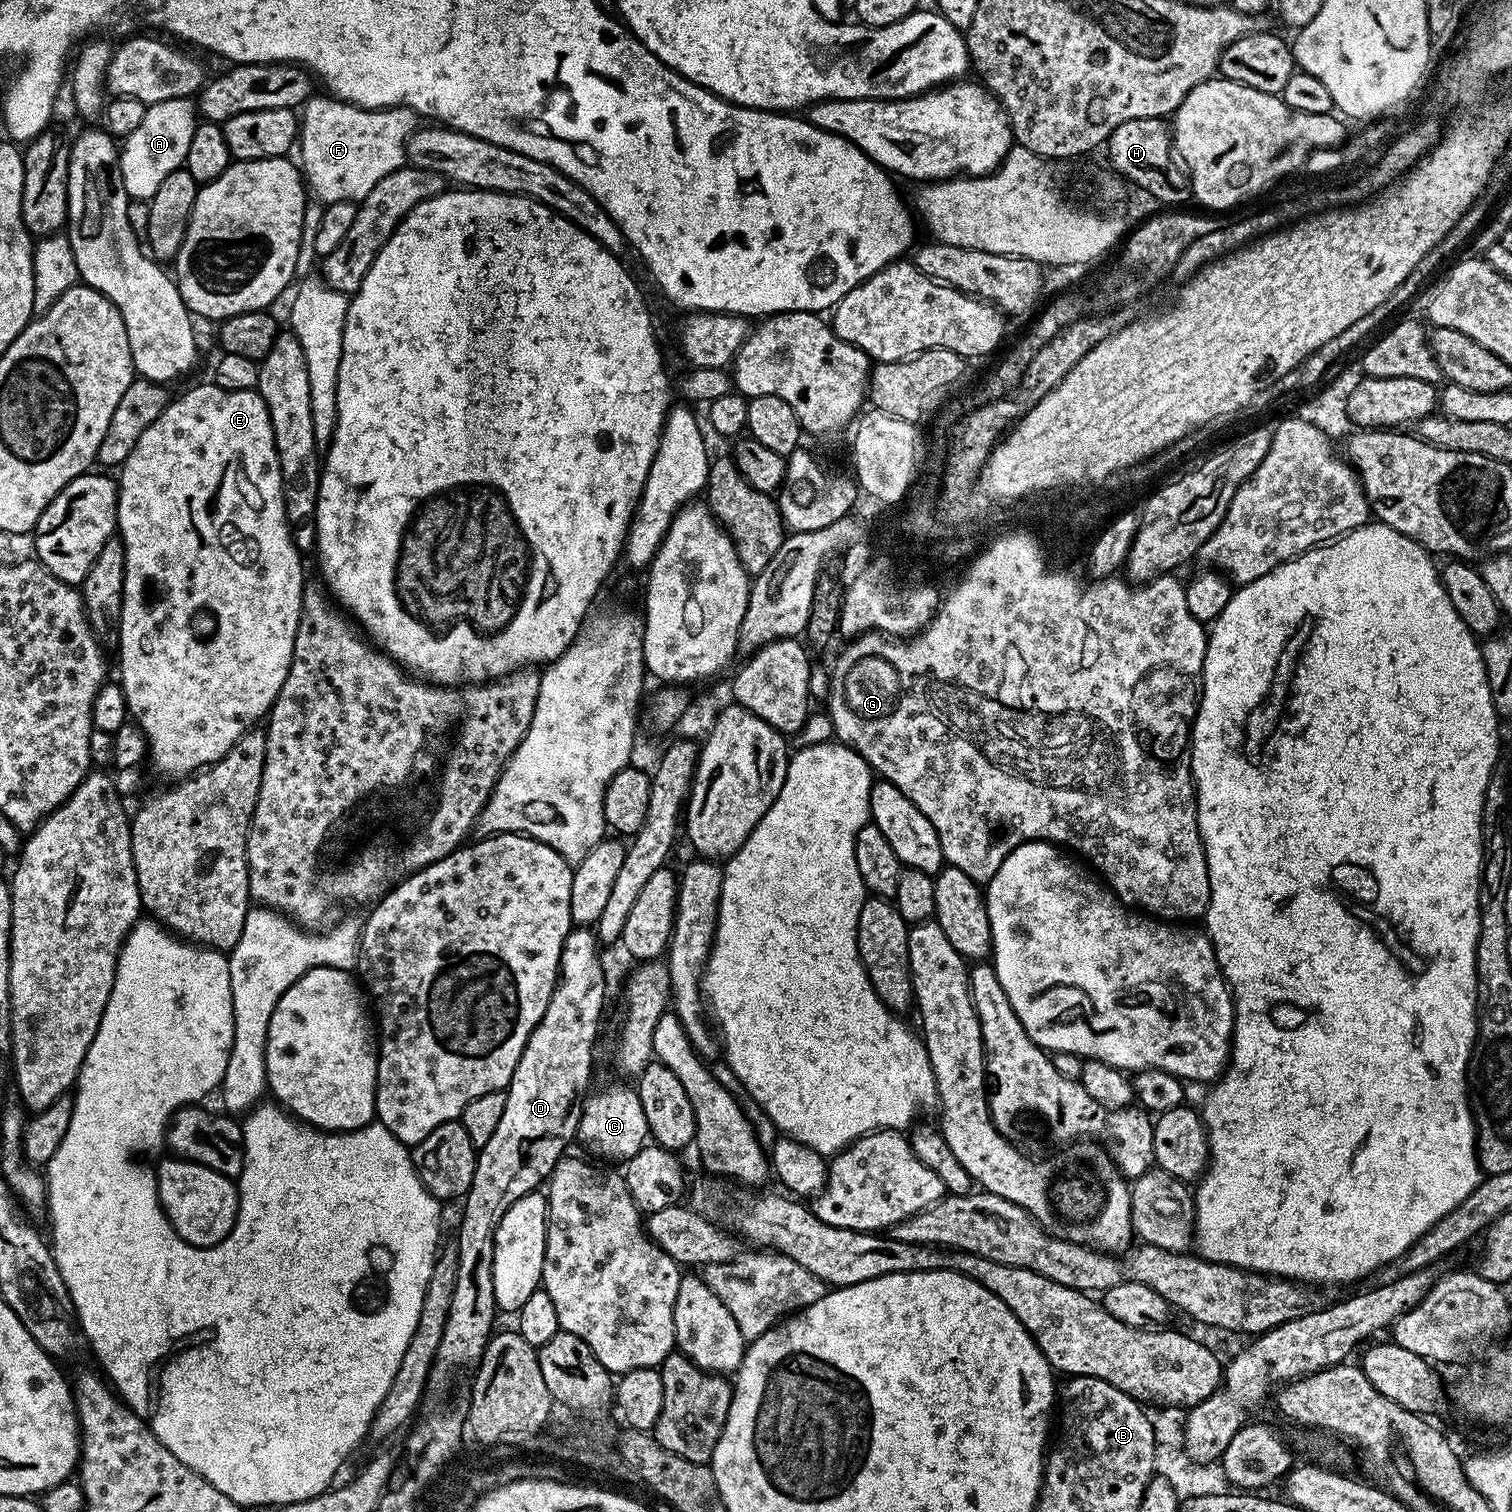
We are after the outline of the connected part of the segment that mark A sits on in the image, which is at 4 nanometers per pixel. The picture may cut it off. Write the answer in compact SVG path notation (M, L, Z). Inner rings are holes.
M174 98L170 102L158 102L145 107L142 122L134 129L134 134L126 137L128 148L124 146L119 149L122 180L125 182L126 194L131 196L132 200L152 200L165 178L174 174L174 170L184 167L186 150L190 150L190 138L194 138L197 123L198 108L191 99Z

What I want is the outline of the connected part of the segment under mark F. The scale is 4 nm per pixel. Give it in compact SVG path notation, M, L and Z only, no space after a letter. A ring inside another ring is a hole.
M326 94L310 96L300 112L298 152L300 148L300 166L311 193L313 190L315 194L313 197L325 205L337 204L340 201L360 203L388 173L405 166L405 146L419 124L420 118L410 107L360 108Z

